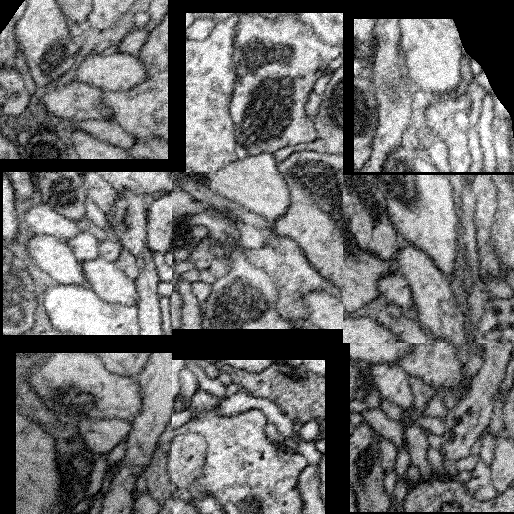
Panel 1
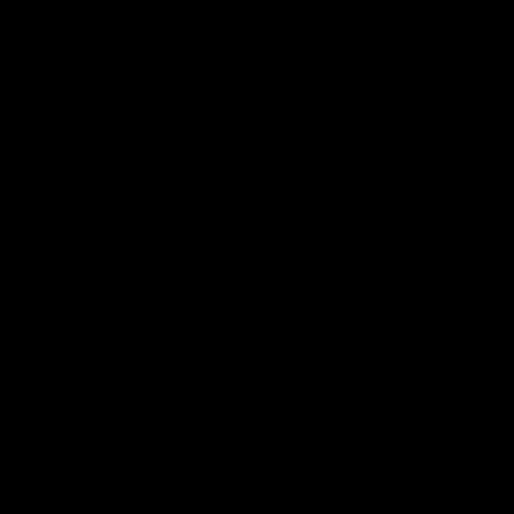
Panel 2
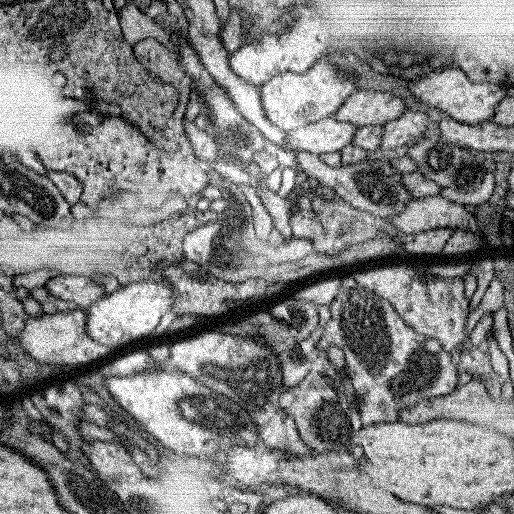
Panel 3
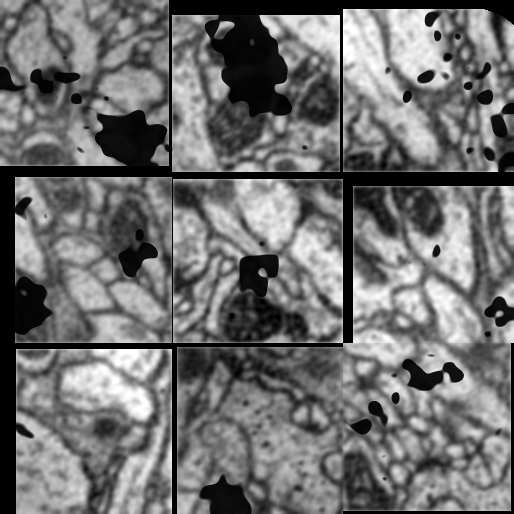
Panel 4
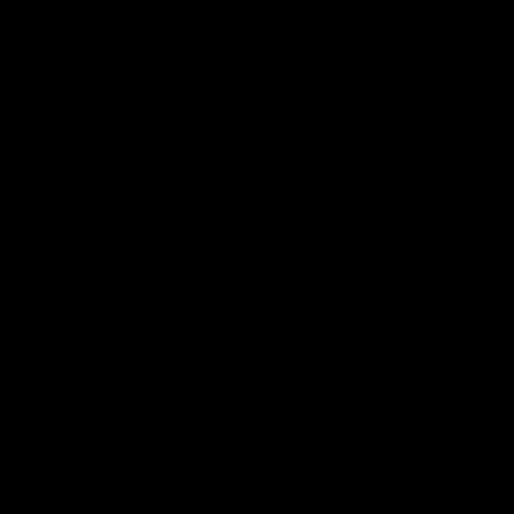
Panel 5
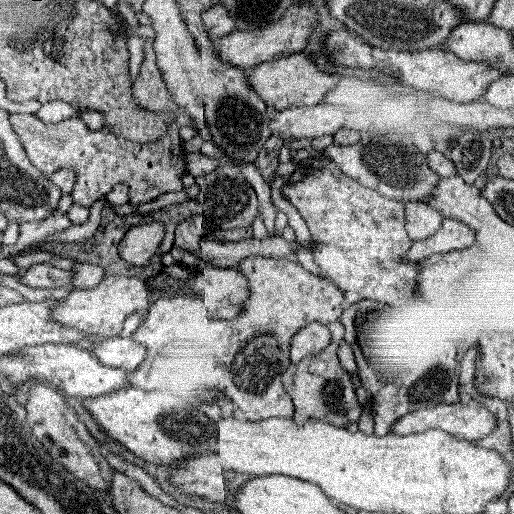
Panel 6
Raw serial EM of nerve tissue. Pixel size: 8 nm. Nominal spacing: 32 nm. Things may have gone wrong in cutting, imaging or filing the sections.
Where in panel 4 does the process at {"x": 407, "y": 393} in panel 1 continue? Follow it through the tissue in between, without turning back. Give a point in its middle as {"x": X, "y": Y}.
{"x": 388, "y": 381}

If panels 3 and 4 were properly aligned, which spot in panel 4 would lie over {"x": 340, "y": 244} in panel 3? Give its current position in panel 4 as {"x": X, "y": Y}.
{"x": 184, "y": 217}

